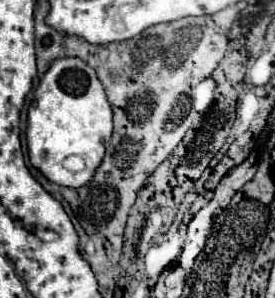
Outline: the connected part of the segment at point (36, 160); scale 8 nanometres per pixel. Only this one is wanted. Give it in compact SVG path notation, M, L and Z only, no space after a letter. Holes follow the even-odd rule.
M75 57L57 59L41 77L29 107L27 147L31 165L51 183L79 189L91 181L95 169L101 165L111 131L111 105L95 71L85 61ZM71 157L79 157L83 165L69 165Z

